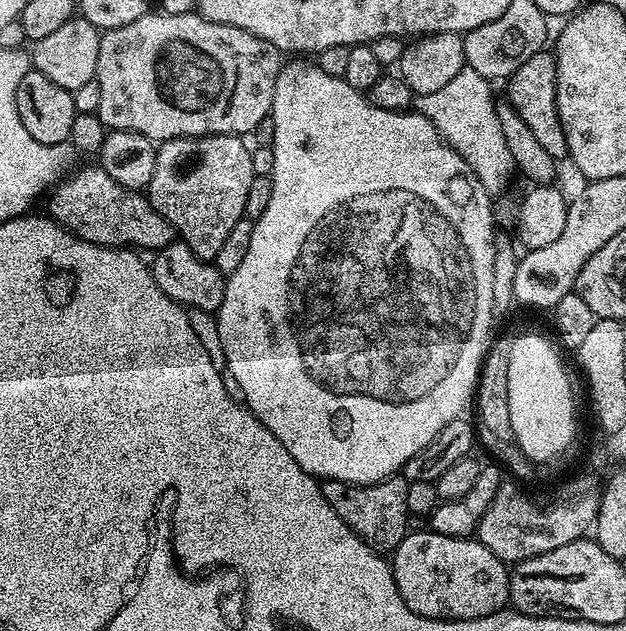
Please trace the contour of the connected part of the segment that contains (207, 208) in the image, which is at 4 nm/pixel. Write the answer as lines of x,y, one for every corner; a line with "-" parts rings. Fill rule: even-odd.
222,133
212,137
178,137
156,148
153,179
149,179
145,196
197,259
214,262
229,231
244,220
245,199
254,178
251,149
242,136

